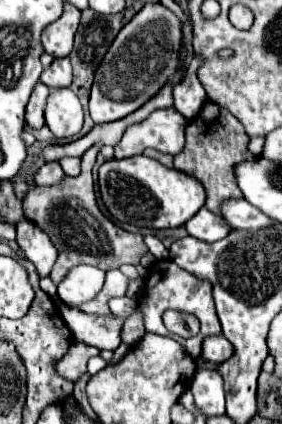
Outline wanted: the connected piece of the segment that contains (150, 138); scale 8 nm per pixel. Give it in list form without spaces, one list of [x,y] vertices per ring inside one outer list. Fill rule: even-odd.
[[[174,107],[156,109],[142,123],[126,129],[124,137],[114,145],[114,157],[126,159],[142,155],[142,151],[148,148],[176,155],[184,149],[184,123],[184,115],[180,115]]]

